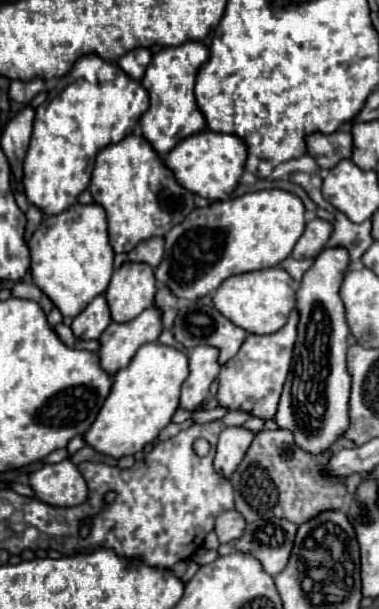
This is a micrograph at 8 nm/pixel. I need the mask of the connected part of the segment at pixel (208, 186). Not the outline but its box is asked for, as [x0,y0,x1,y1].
[162,129,246,199]

